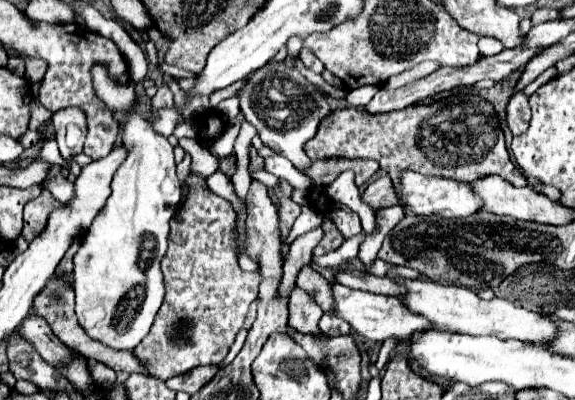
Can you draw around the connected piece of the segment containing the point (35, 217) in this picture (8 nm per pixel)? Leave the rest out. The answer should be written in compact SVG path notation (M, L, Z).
M53 165L50 169L46 180L43 182L43 194L31 202L25 204L25 228L23 228L23 238L31 242L37 234L41 234L47 226L47 218L53 210L61 208L63 204L53 198L53 194L46 188L46 181L55 177L61 172L60 165Z

